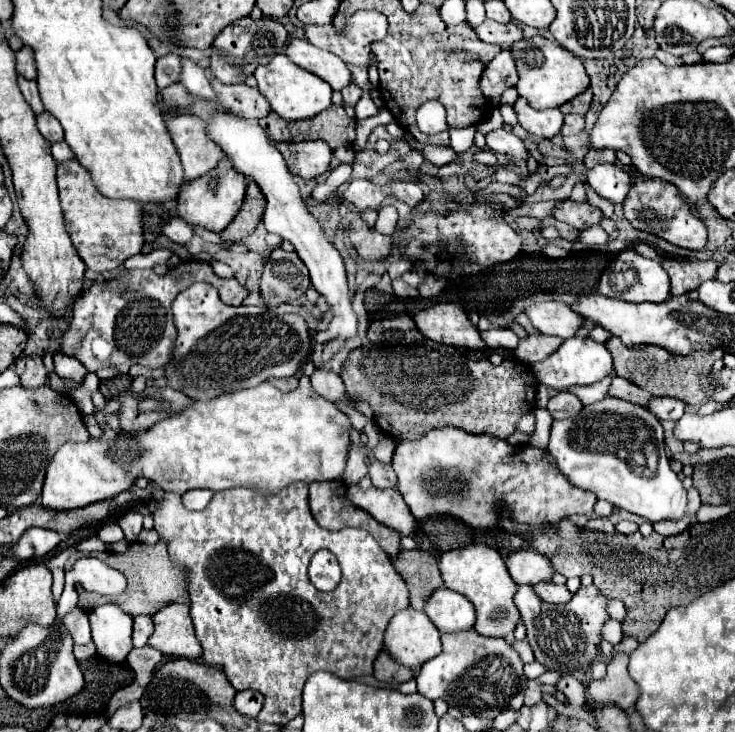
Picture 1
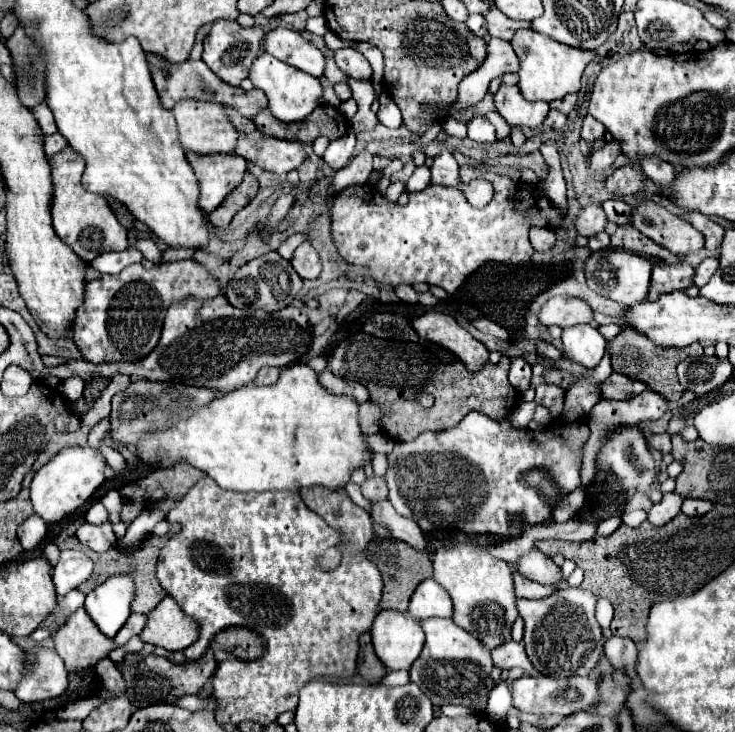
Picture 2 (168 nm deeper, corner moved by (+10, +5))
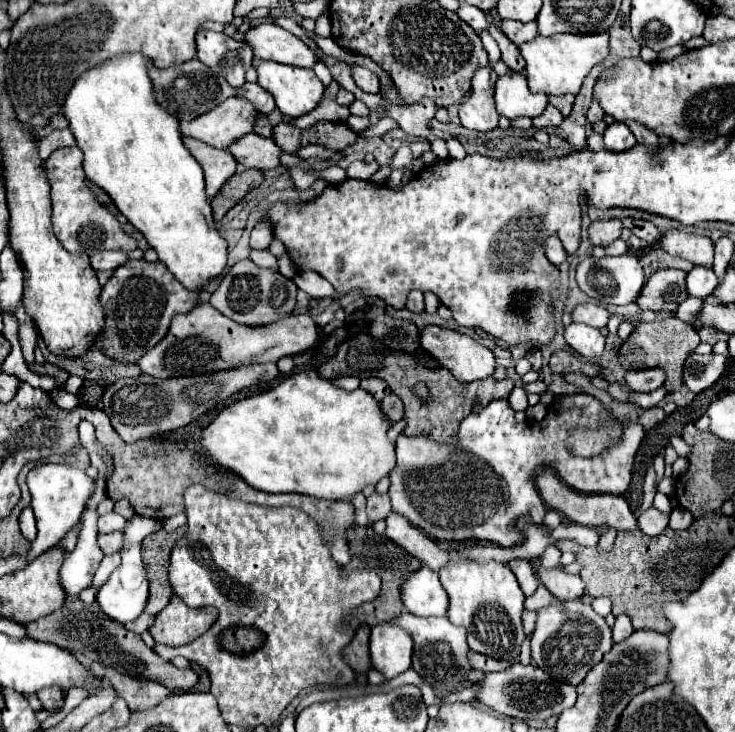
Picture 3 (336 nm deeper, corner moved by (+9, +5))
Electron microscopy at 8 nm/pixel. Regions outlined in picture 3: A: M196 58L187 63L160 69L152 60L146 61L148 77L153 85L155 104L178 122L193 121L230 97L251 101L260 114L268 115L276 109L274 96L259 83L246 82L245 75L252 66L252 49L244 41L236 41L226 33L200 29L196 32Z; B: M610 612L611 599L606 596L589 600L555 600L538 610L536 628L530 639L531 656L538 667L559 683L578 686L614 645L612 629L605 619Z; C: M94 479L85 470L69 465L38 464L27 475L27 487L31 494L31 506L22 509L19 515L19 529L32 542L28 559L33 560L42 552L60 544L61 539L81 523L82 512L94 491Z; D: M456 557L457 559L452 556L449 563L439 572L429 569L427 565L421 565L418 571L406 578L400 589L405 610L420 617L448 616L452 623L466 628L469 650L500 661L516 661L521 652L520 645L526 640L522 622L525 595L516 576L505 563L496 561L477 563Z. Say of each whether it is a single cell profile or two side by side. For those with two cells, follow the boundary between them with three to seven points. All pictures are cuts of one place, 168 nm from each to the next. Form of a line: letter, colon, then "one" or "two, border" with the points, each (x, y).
A: two, border (196, 58), (209, 68), (212, 68), (234, 87), (241, 86), (247, 82)
B: two, border (589, 599), (589, 605), (604, 618)
C: two, border (31, 506), (36, 523), (36, 536), (33, 542)
D: two, border (439, 572), (439, 581), (448, 597), (447, 615)

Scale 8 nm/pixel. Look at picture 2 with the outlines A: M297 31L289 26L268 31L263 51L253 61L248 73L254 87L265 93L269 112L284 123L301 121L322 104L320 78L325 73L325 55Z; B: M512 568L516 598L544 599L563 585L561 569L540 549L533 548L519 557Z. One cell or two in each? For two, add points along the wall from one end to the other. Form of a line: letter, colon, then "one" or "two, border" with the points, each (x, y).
A: two, border (263, 51), (291, 64), (319, 78)
B: two, border (514, 572), (516, 571), (530, 580), (552, 584), (556, 587)

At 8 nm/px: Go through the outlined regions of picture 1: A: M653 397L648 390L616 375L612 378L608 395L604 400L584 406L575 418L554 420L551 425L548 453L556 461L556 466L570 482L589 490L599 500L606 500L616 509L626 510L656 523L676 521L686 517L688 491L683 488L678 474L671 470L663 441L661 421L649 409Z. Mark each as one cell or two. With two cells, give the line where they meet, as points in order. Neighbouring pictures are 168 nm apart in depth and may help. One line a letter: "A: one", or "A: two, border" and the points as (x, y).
A: two, border (607, 395), (628, 401), (648, 406)

